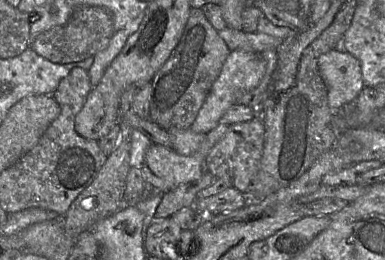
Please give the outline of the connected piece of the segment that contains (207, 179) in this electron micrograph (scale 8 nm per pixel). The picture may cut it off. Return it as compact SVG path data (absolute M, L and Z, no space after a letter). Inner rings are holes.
M209 172L193 182L181 184L176 188L162 194L155 219L171 218L175 213L183 208L191 208L198 199L198 193L210 186L216 178Z

